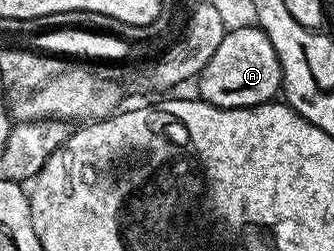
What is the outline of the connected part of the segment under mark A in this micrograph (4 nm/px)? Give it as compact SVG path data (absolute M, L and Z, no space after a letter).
M259 25L227 30L222 45L214 52L210 63L198 76L200 83L199 98L204 102L233 111L239 107L257 107L271 103L281 94L284 71L280 68L278 53L270 45L270 37Z

